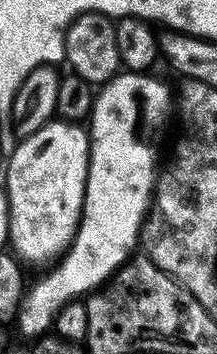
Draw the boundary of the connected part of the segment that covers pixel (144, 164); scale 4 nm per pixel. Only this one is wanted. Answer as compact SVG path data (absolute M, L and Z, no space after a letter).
M122 70L97 89L94 109L88 117L90 165L82 220L74 243L54 266L58 268L51 267L51 272L31 292L29 289L16 317L20 331L45 333L53 325L62 305L71 298L85 297L91 290L105 284L116 269L131 259L133 248L140 240L141 224L156 179L154 152L142 135L146 132L145 124L160 123L166 116L166 107L172 104L171 89L169 92L150 75L154 74Z

